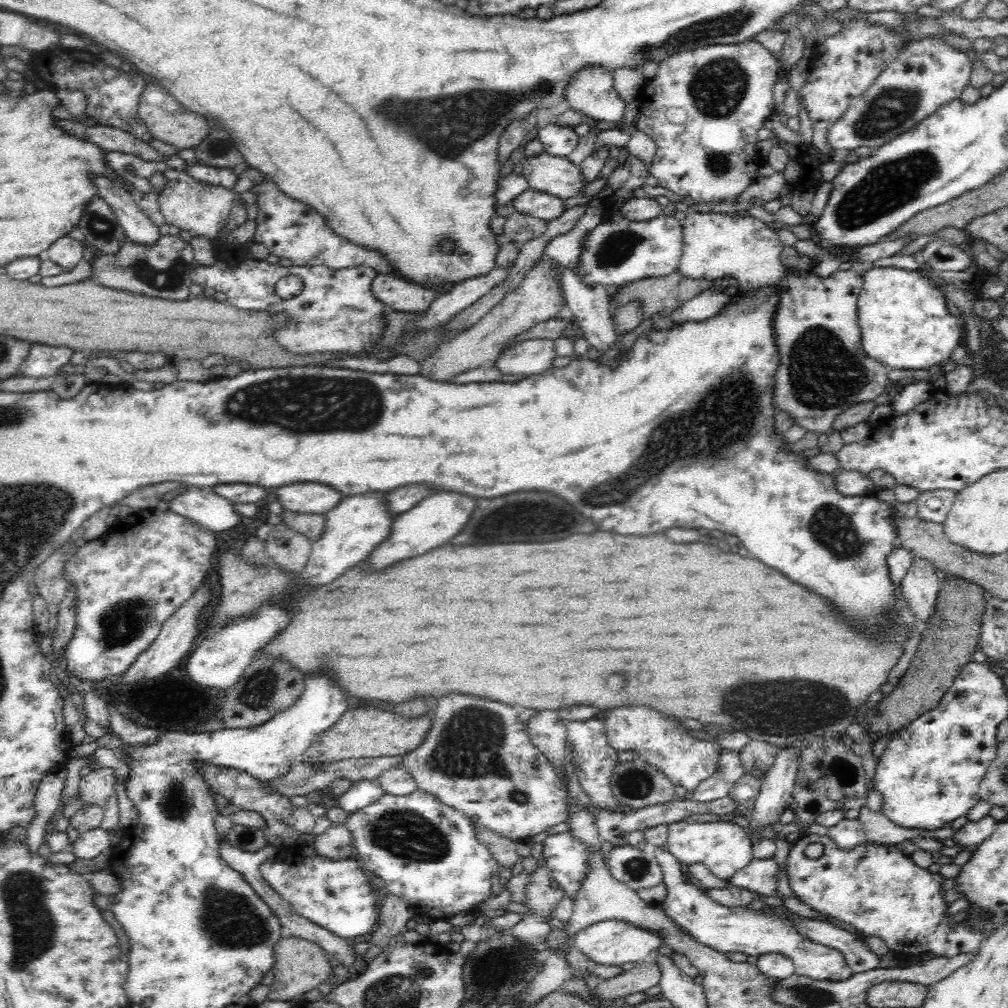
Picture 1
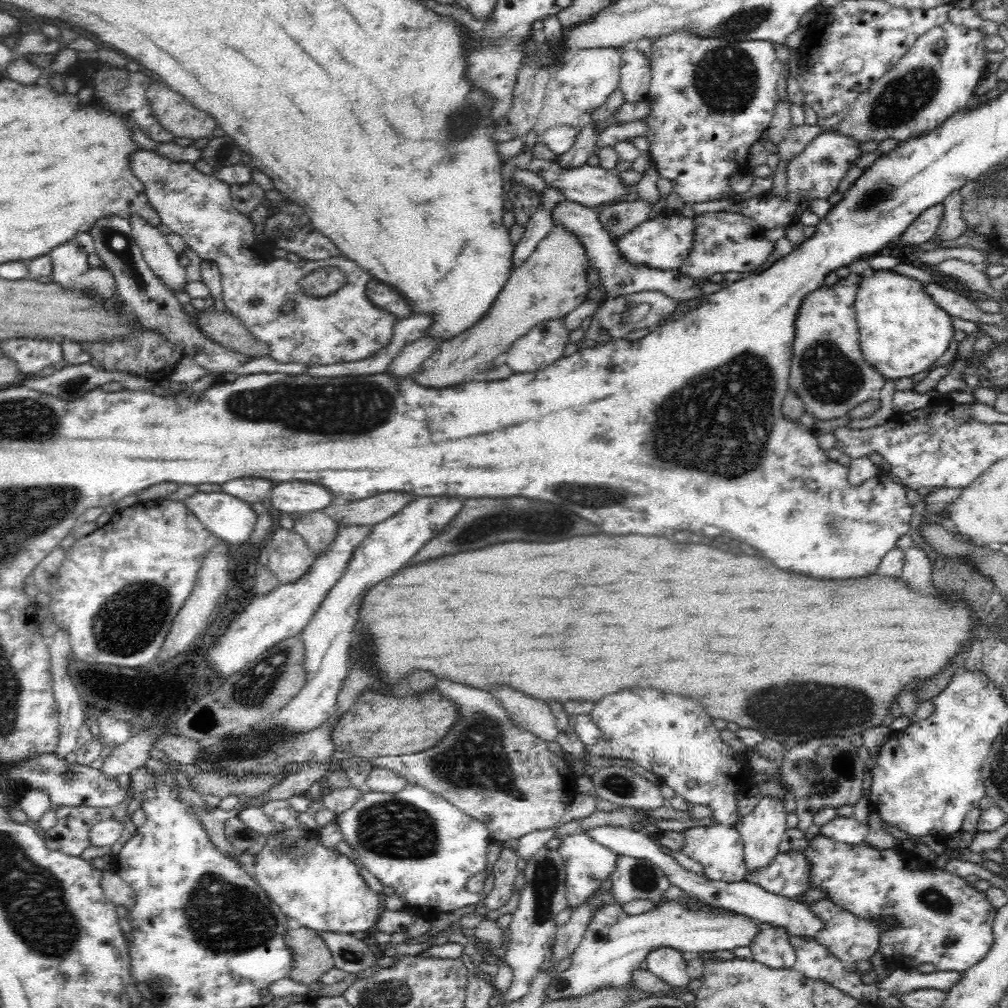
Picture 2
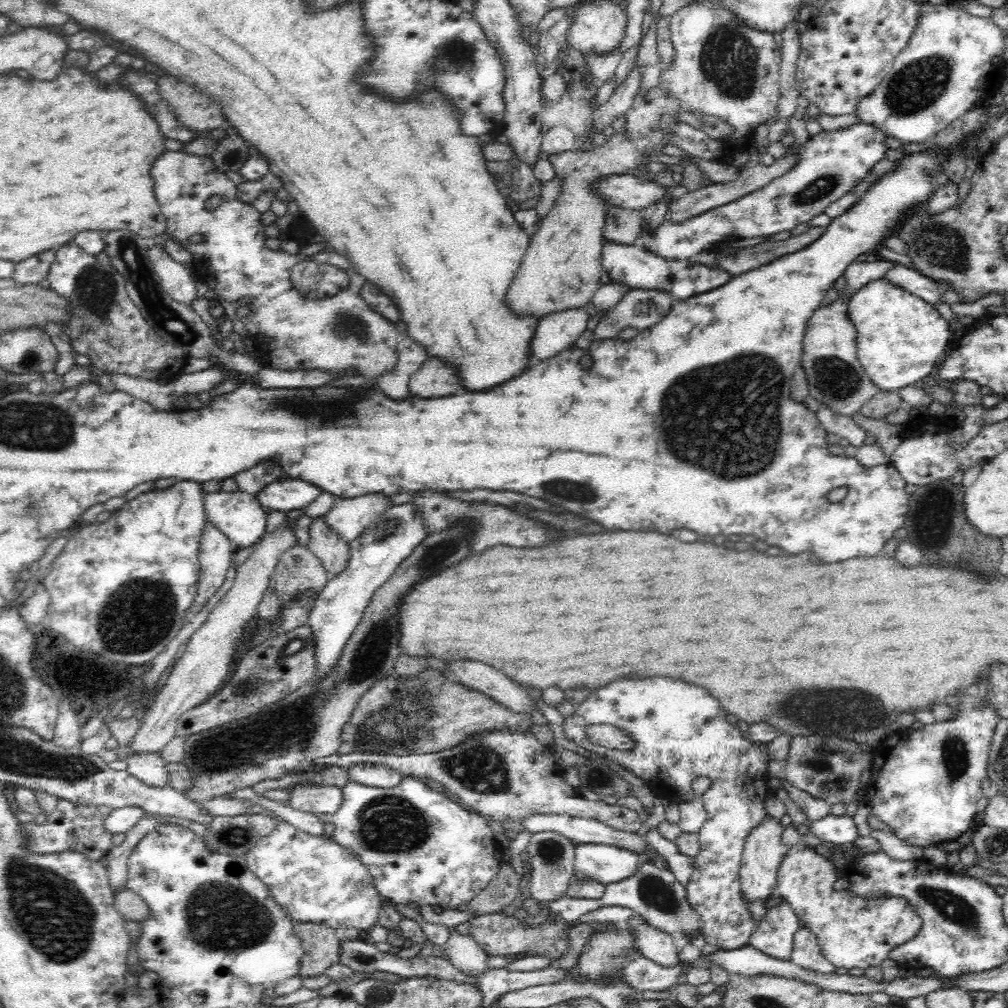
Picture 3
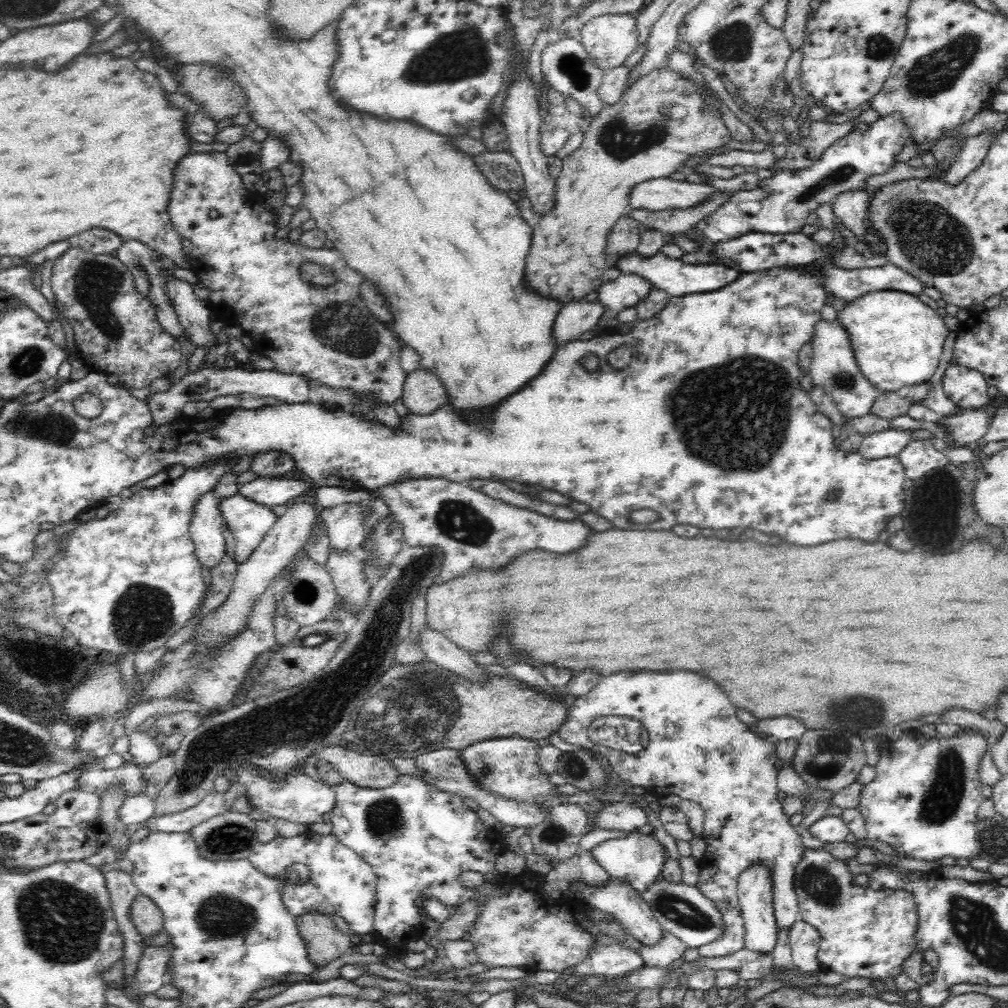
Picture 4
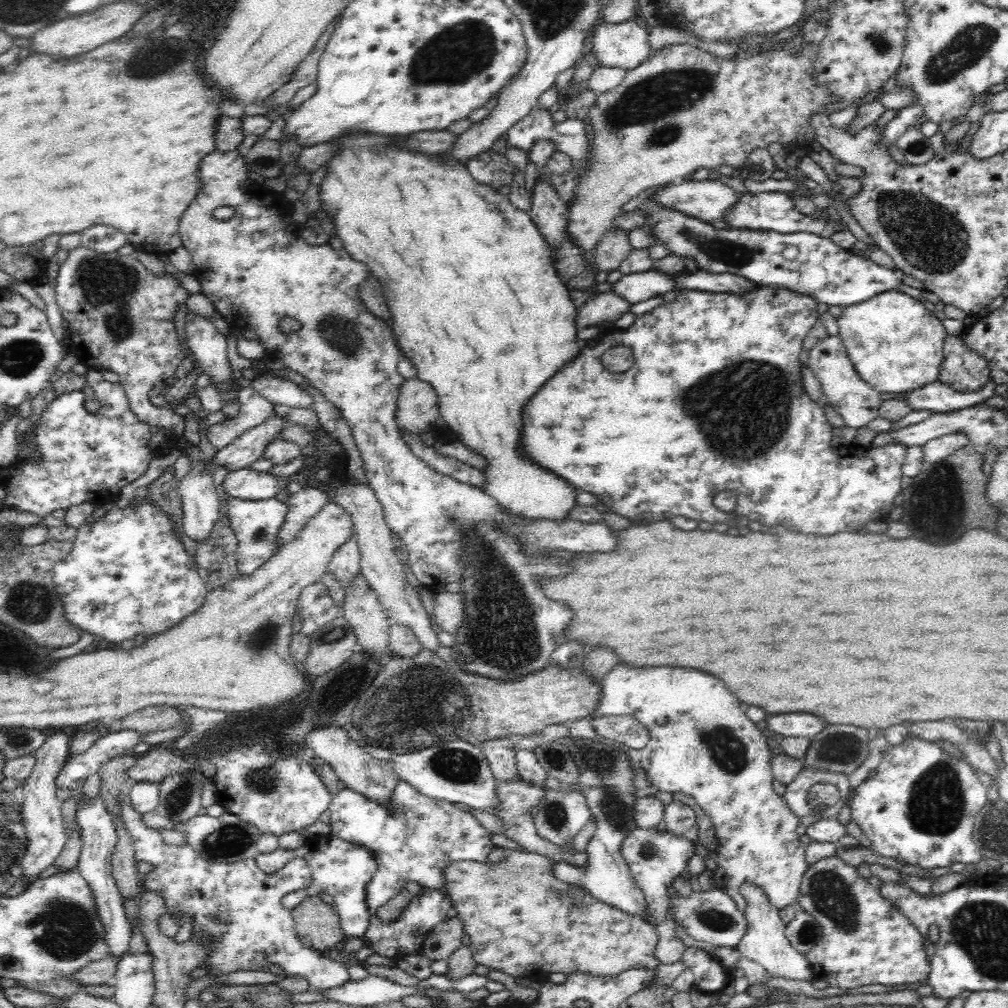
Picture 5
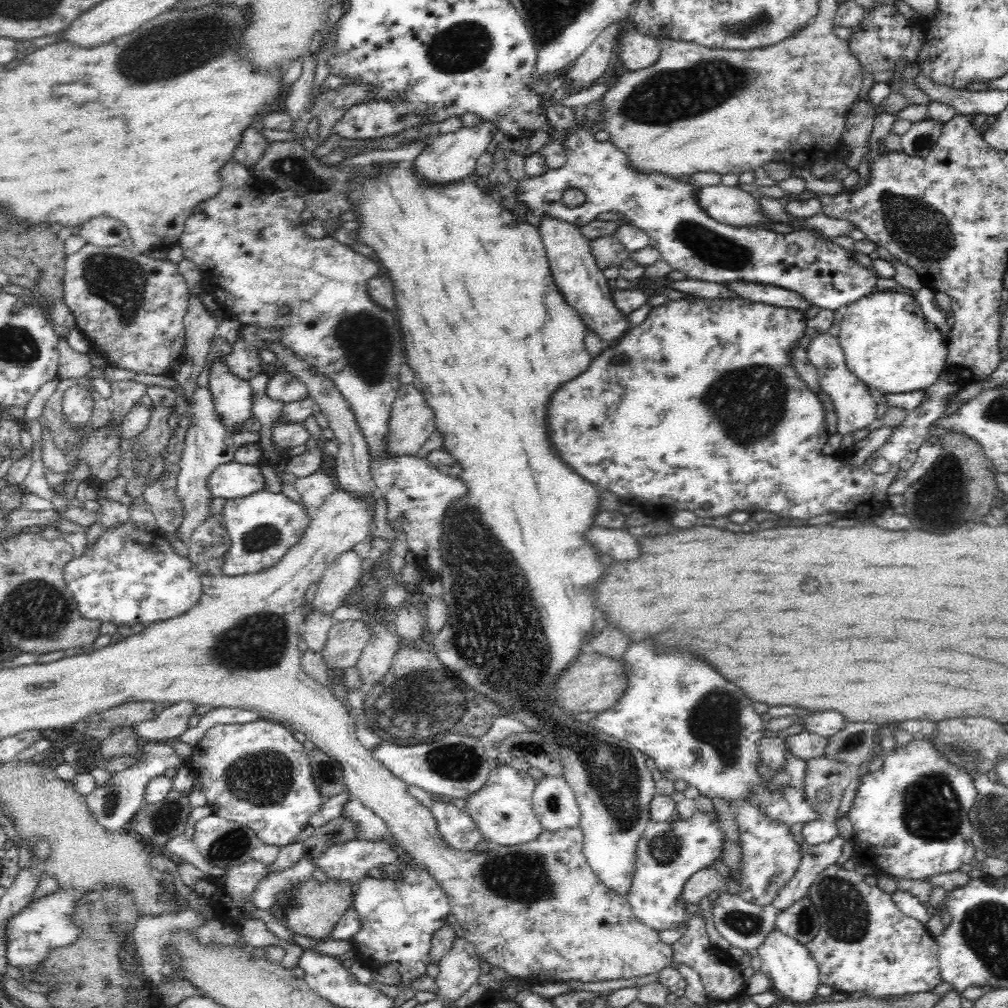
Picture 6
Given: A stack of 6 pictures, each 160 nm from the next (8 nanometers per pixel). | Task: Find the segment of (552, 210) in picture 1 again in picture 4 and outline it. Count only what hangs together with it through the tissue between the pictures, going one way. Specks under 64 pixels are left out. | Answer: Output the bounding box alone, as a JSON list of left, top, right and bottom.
[614,252,740,297]

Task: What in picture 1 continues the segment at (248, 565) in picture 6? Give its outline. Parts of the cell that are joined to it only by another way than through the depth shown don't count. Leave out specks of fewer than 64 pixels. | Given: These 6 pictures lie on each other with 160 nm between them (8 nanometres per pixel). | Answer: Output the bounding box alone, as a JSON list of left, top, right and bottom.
[168,487,242,534]

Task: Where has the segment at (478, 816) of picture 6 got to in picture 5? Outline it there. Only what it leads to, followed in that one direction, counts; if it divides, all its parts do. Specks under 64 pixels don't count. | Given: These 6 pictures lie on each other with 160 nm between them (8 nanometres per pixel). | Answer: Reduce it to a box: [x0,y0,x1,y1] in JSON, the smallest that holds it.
[496,778,588,869]

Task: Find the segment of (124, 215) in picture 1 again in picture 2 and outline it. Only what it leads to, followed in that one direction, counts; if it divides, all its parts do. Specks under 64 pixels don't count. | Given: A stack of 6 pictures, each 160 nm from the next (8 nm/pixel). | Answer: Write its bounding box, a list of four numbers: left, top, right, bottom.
[128,214,187,289]

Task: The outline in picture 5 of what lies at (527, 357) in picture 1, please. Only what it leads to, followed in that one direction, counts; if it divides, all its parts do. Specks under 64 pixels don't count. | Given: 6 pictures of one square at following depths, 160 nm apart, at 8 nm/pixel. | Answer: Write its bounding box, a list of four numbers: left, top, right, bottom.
[574,291,629,330]

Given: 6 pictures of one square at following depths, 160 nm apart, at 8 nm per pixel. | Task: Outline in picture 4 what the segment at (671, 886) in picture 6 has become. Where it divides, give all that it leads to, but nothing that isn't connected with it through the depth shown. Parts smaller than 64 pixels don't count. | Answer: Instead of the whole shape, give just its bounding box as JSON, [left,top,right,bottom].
[590,833,667,891]

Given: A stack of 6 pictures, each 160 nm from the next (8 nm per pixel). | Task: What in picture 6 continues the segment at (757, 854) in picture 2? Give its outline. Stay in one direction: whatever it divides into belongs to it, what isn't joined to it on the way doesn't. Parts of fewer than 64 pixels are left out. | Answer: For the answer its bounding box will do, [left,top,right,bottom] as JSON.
[756,924,821,1004]

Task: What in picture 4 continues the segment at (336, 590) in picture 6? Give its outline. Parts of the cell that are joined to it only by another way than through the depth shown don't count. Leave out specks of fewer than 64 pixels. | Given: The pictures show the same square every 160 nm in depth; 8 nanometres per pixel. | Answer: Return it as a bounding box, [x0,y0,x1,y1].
[317,503,372,552]

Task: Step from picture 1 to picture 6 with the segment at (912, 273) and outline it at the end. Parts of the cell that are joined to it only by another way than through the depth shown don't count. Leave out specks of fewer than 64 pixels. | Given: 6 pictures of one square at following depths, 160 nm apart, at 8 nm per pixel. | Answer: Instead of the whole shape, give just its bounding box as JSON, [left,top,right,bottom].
[837,290,947,394]

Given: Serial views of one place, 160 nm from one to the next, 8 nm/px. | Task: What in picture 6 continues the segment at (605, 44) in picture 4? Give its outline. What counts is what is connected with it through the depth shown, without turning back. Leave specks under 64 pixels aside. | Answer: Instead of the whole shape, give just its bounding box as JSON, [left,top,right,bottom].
[614,29,660,71]

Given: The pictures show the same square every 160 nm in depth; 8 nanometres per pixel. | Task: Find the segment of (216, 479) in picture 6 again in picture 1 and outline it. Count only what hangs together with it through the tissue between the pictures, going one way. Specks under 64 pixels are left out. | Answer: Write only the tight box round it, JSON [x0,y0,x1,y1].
[278,482,343,514]

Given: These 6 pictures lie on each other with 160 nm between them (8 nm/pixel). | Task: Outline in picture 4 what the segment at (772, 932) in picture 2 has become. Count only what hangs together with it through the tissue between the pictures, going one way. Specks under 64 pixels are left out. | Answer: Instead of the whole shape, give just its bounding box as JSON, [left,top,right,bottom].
[558,670,804,957]

